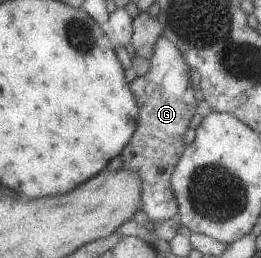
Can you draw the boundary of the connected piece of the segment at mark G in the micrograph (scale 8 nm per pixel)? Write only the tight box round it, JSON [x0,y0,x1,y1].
[121,36,198,224]

